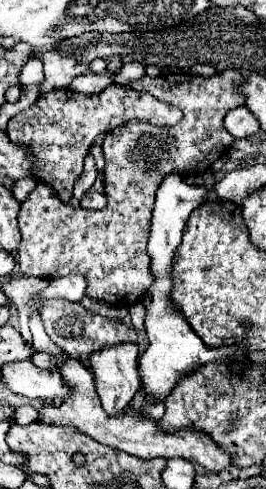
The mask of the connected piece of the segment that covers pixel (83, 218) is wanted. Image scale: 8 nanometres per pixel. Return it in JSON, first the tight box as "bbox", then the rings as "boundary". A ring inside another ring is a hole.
{"bbox":[19,71,243,305],"boundary":[[[237,71],[215,73],[213,77],[201,77],[193,73],[165,73],[159,77],[141,77],[131,81],[129,87],[135,91],[145,91],[161,99],[163,103],[177,105],[183,111],[183,119],[169,129],[153,127],[147,121],[129,121],[107,133],[103,141],[103,183],[107,207],[101,211],[86,211],[81,207],[71,207],[69,203],[59,201],[55,191],[37,183],[37,187],[23,201],[19,211],[19,229],[21,229],[21,245],[19,245],[19,267],[25,275],[33,277],[65,277],[71,273],[81,273],[87,279],[87,295],[97,301],[105,301],[111,305],[135,305],[139,297],[153,285],[153,275],[149,271],[149,255],[147,255],[147,239],[151,229],[151,211],[155,203],[157,183],[161,183],[169,173],[177,173],[181,177],[207,171],[229,147],[231,133],[223,127],[223,117],[229,109],[239,107],[239,95],[243,85],[243,77]]]}

